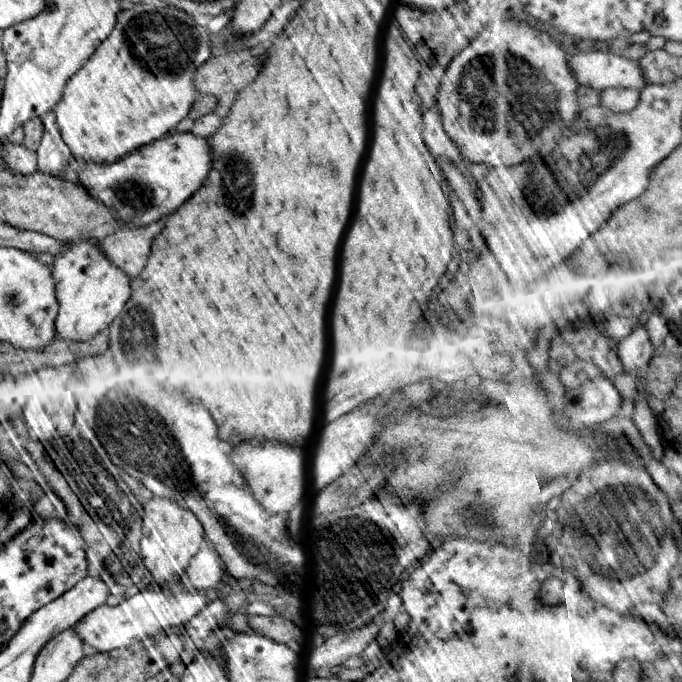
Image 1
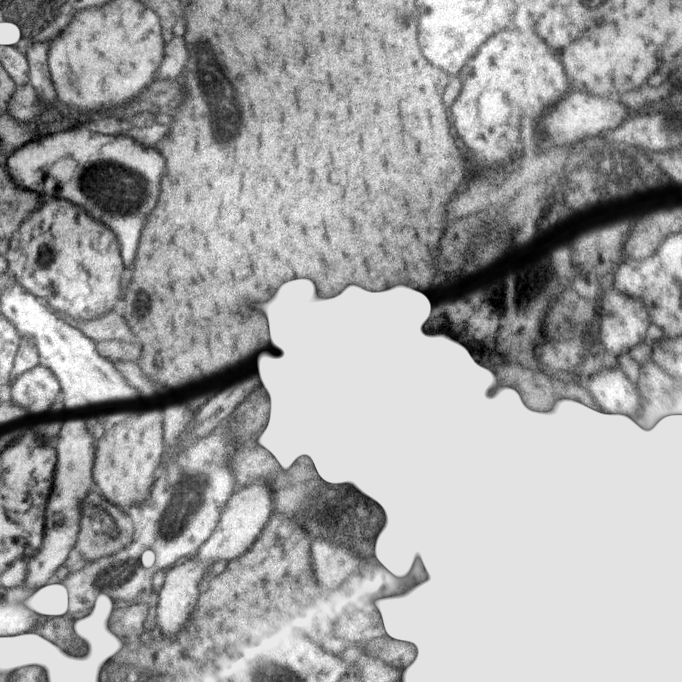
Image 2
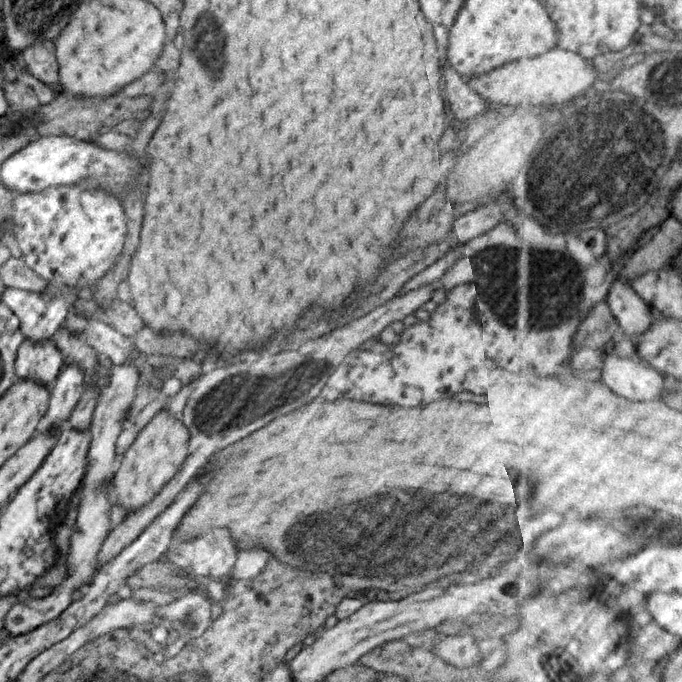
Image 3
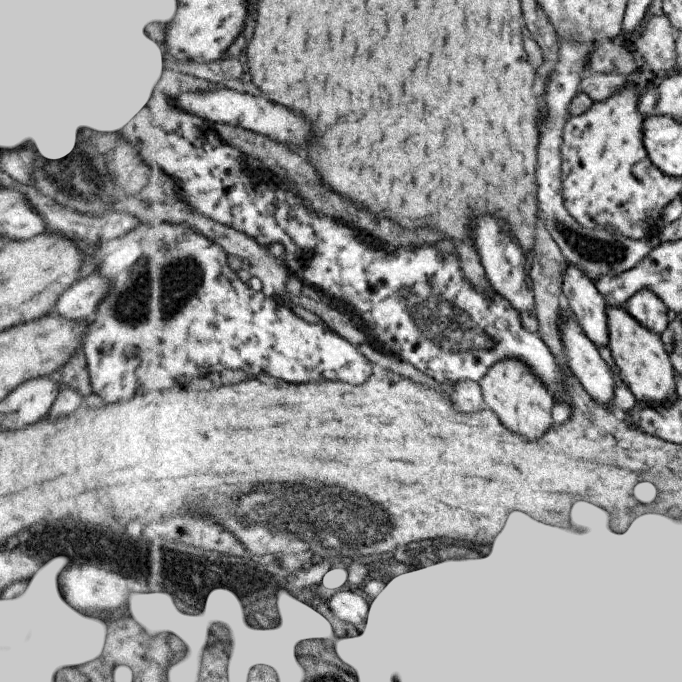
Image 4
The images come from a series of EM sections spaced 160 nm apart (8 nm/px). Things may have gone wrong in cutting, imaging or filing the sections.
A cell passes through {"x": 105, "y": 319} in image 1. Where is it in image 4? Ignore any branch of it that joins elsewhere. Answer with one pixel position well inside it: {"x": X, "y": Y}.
{"x": 607, "y": 183}

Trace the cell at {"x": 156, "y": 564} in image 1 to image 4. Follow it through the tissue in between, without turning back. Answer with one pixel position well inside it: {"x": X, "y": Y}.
{"x": 509, "y": 389}

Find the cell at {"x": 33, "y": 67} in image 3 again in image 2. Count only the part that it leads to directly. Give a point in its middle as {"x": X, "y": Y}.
{"x": 40, "y": 78}

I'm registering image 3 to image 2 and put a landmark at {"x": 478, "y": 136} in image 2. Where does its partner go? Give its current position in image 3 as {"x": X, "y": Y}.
{"x": 473, "y": 91}

